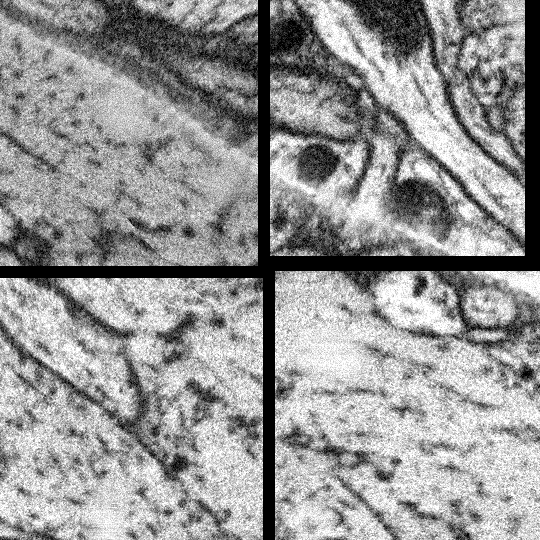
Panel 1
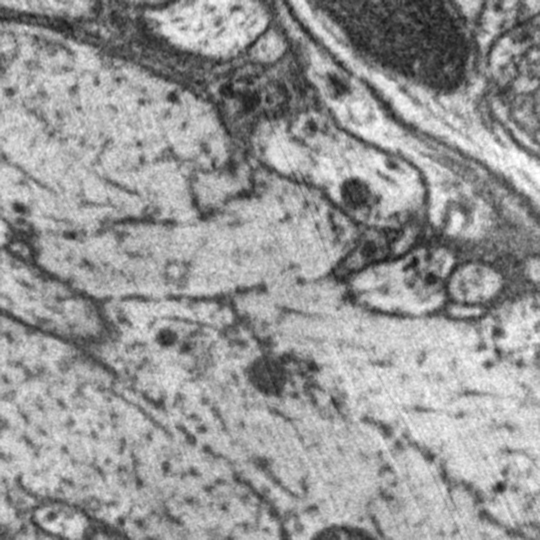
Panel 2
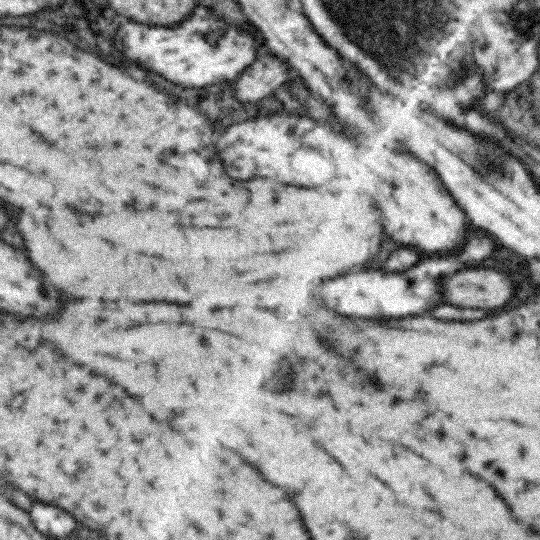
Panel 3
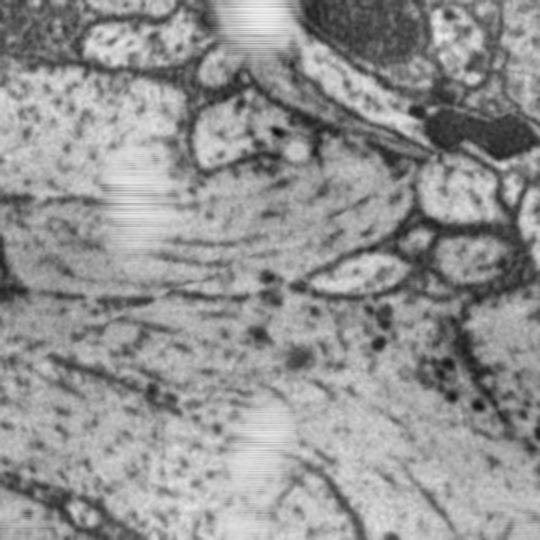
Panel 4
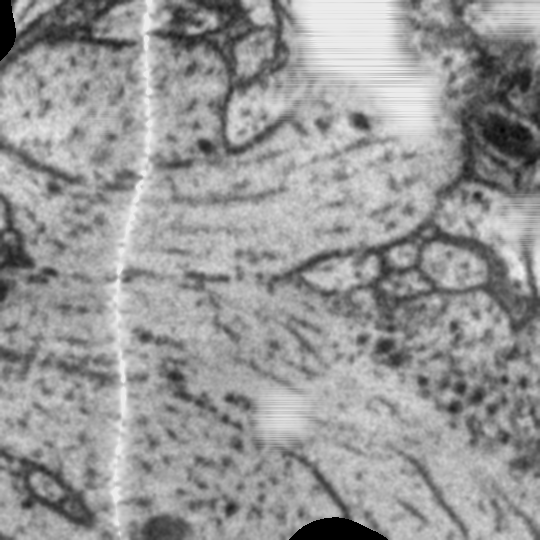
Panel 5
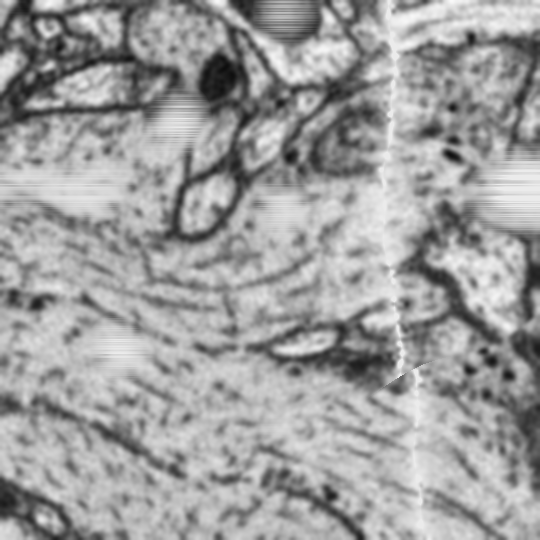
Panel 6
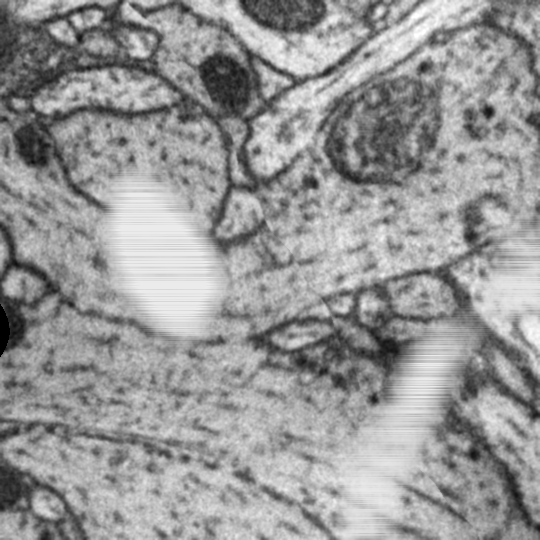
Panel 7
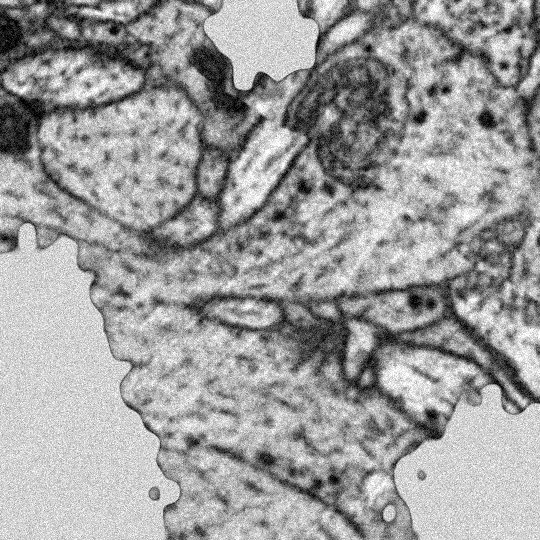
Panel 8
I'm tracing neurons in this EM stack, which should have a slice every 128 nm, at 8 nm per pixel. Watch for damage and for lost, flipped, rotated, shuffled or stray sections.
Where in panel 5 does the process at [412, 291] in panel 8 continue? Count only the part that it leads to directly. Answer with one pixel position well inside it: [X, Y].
[449, 268]

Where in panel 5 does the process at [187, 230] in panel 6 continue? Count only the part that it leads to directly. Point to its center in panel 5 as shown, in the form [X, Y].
[248, 111]

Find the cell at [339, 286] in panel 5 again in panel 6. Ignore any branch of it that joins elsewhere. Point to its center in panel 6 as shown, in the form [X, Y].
[299, 345]

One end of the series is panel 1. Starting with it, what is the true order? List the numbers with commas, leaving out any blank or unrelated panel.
1, 2, 3, 4, 5, 6, 7, 8

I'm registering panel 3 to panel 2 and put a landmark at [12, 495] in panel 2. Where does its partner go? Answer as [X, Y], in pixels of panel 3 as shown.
[13, 501]

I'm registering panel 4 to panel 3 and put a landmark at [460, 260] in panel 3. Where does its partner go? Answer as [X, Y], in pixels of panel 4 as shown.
[481, 220]

